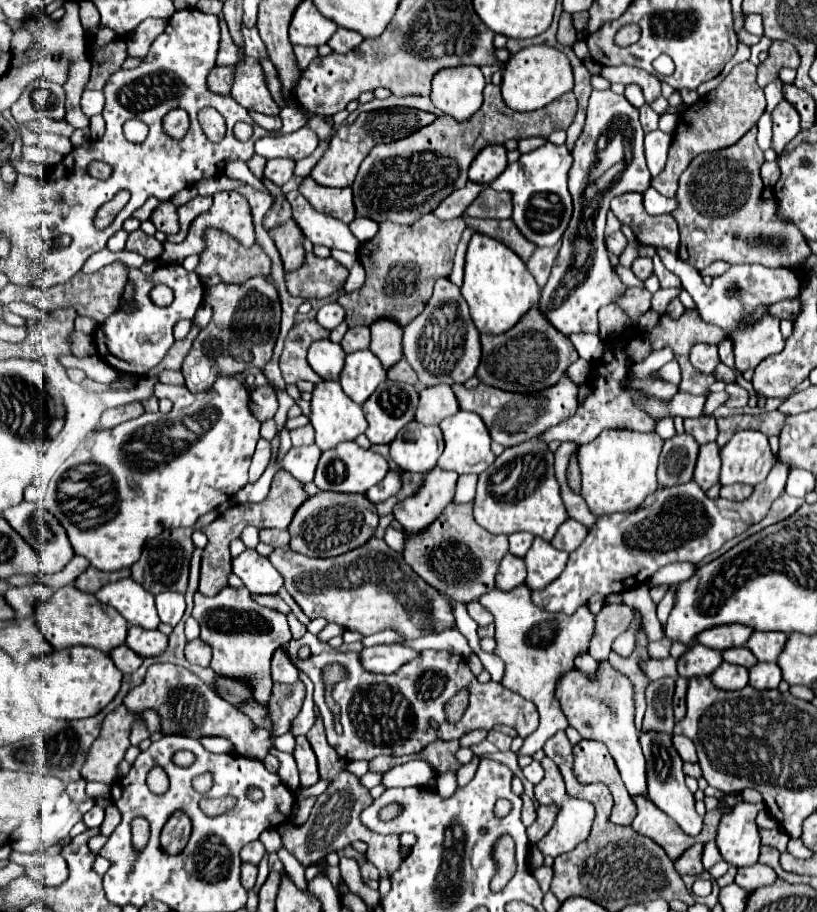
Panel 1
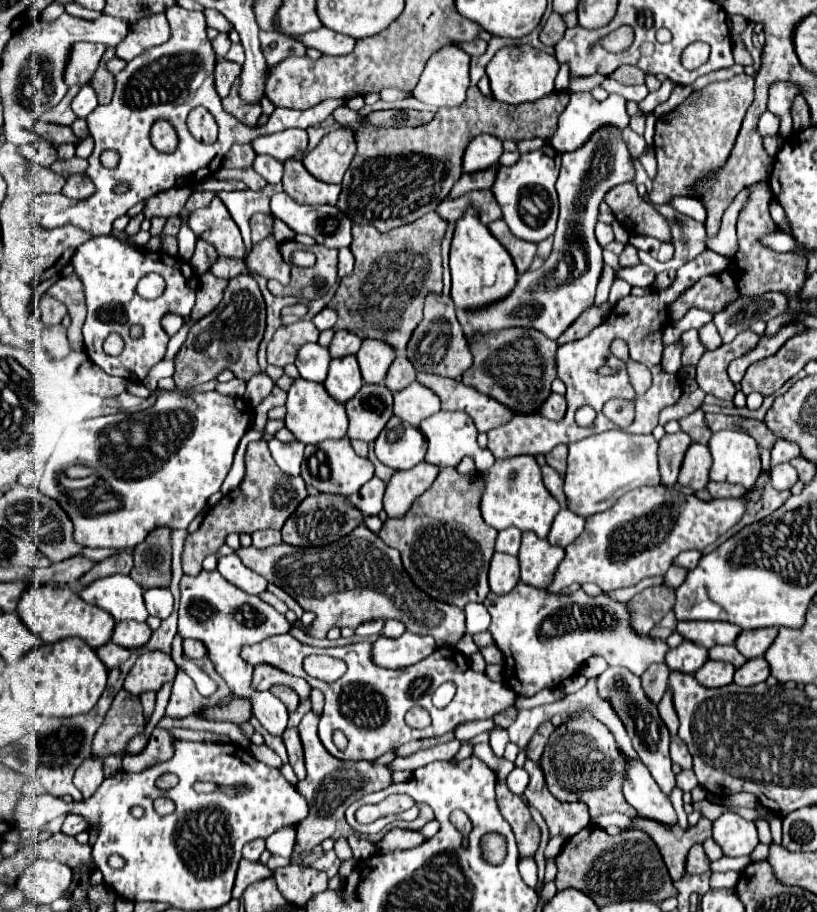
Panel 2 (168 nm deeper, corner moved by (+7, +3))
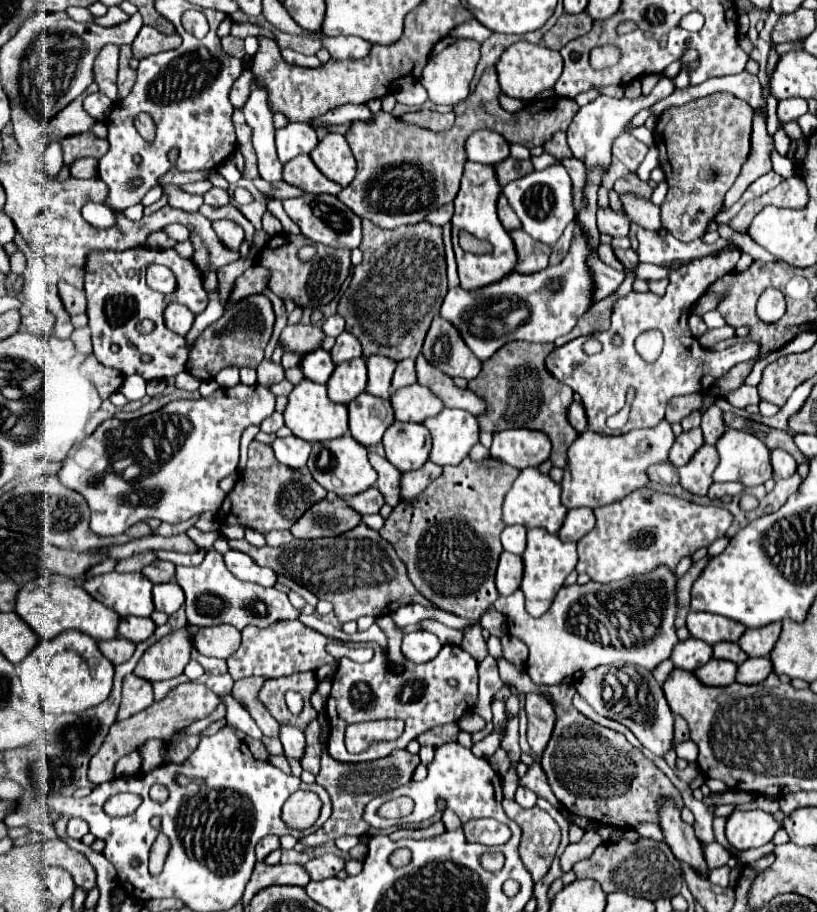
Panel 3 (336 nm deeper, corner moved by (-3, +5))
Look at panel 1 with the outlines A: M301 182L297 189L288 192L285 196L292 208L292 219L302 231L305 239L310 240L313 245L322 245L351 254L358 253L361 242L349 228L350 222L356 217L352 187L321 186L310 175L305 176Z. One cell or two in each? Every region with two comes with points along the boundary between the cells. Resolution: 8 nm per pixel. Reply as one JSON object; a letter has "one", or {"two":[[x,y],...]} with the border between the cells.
{"A":{"two":[[297,188],[297,191],[316,210],[333,215],[348,225]]}}

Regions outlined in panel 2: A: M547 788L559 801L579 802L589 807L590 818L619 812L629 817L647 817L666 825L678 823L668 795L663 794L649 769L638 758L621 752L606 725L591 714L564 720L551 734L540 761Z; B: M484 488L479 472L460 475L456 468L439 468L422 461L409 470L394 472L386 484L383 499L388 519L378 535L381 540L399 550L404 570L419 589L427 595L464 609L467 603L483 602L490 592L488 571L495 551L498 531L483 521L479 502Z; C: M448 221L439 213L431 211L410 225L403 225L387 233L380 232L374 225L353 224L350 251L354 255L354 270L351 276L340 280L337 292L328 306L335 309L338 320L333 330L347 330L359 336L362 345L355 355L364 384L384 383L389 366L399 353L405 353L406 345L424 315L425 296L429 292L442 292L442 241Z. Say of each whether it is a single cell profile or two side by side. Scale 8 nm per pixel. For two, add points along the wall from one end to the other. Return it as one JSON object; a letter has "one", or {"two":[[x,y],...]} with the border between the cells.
{"A":{"two":[[622,752],[625,764],[621,781],[622,795],[638,815]]},"B":{"two":[[440,468],[430,486],[413,502],[405,514],[389,518]]},"C":{"two":[[362,340],[368,337],[382,339],[398,353]]}}

